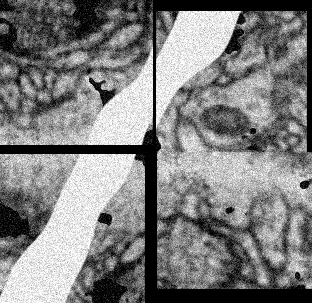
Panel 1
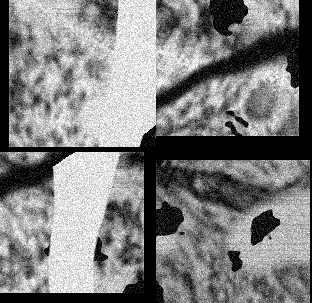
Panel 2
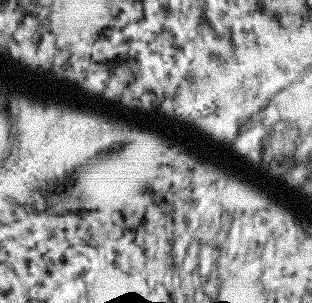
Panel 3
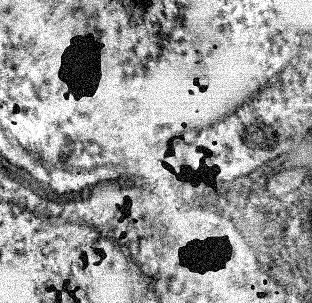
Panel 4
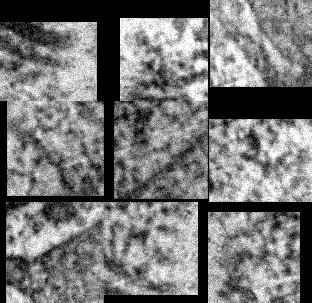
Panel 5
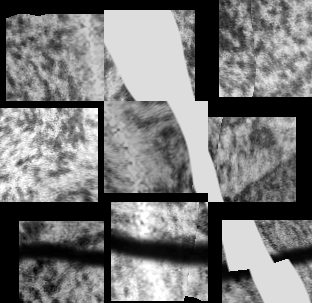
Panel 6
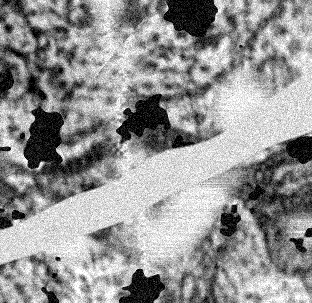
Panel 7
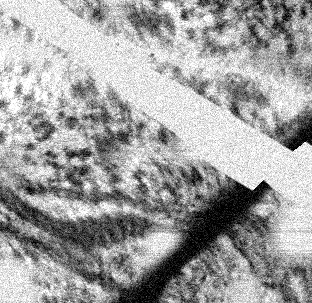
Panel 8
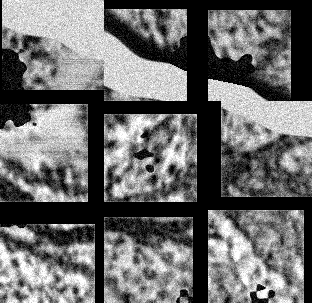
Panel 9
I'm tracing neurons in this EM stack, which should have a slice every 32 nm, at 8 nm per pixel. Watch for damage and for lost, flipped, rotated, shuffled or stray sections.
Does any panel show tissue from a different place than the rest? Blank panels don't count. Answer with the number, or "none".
1

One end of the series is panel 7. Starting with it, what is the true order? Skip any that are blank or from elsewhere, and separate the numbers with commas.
7, 3, 8, 9, 4, 2, 5, 6

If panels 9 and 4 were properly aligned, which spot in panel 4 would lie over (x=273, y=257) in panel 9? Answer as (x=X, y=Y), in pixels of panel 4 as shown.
(x=272, y=269)

